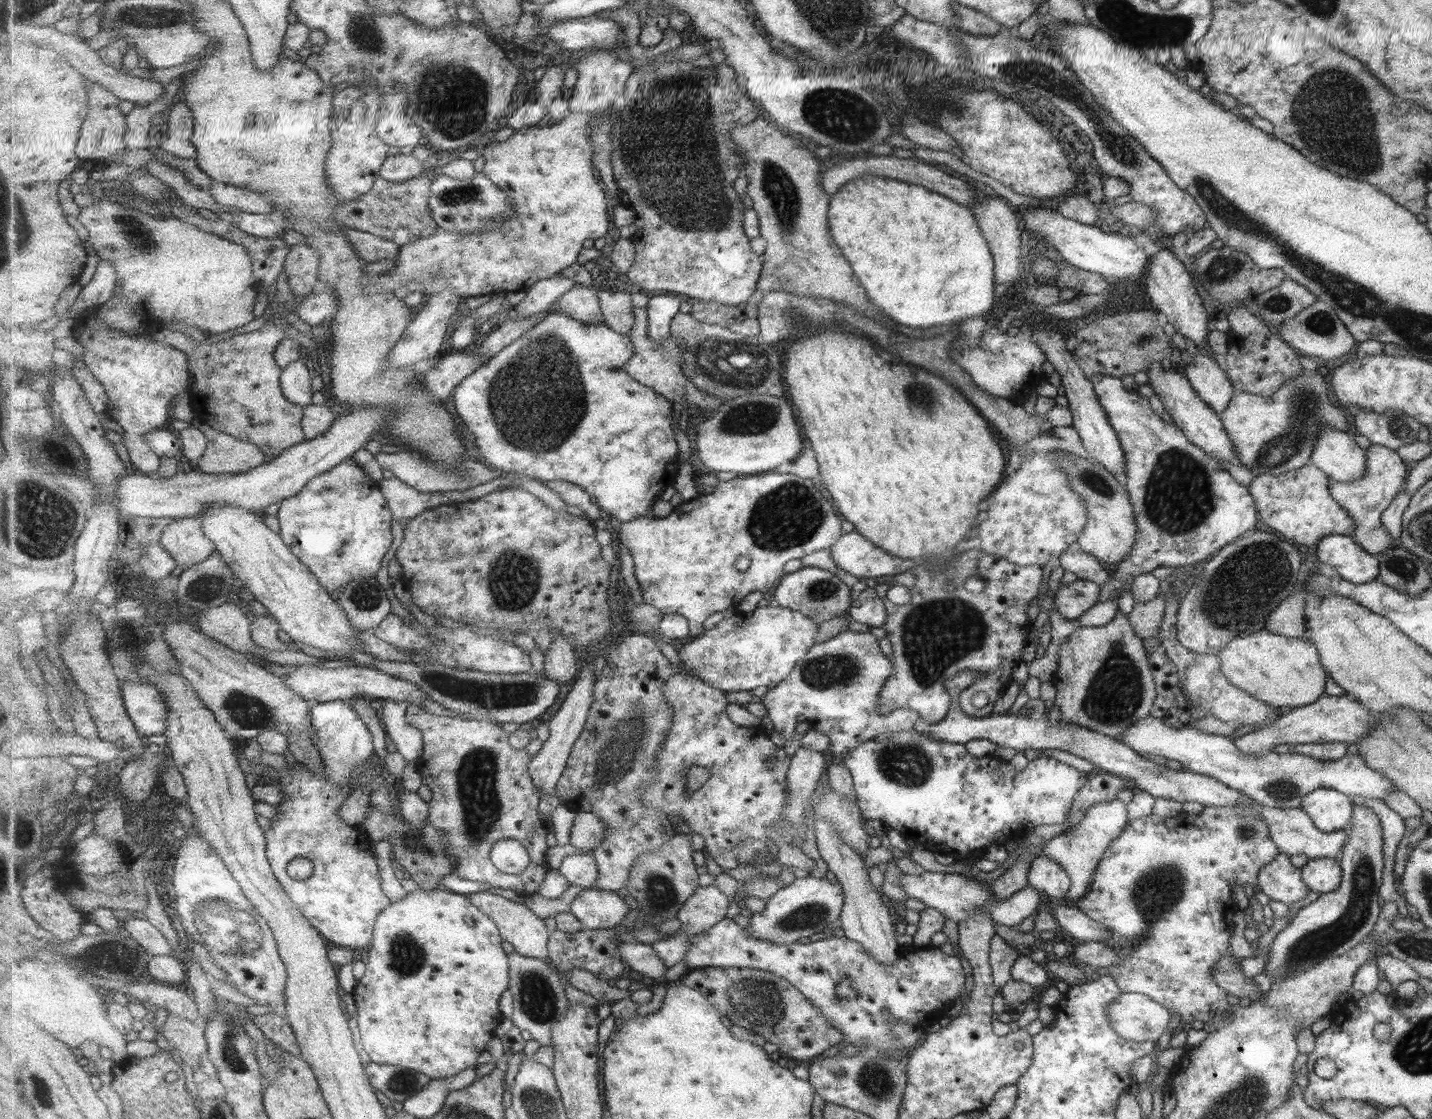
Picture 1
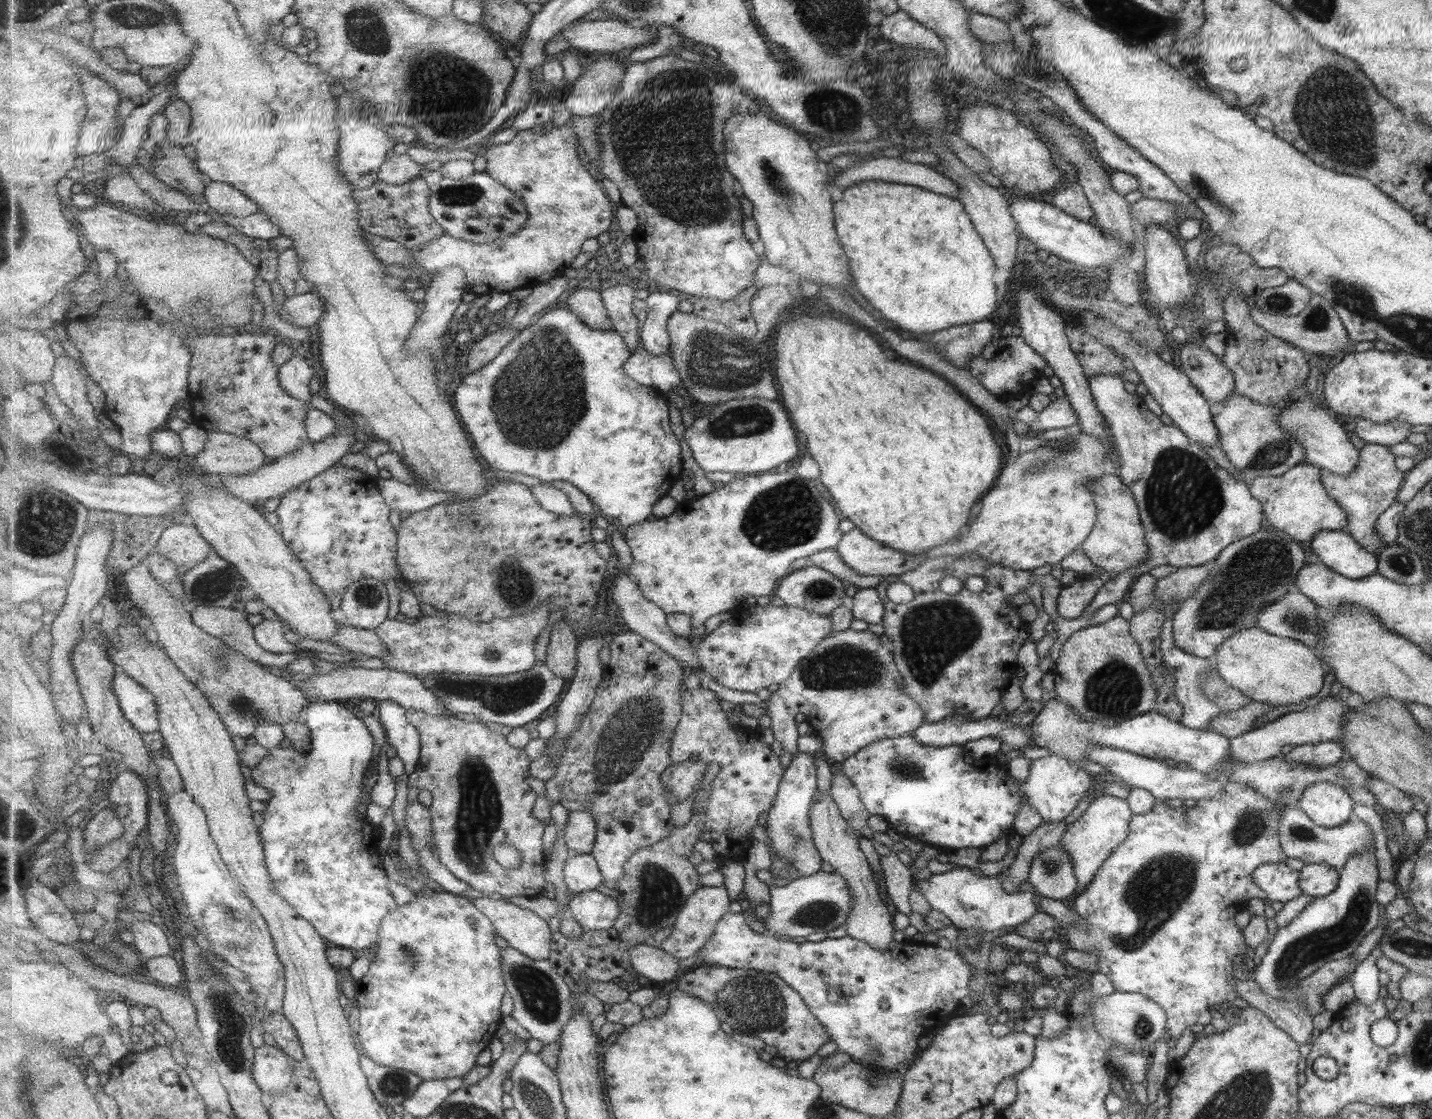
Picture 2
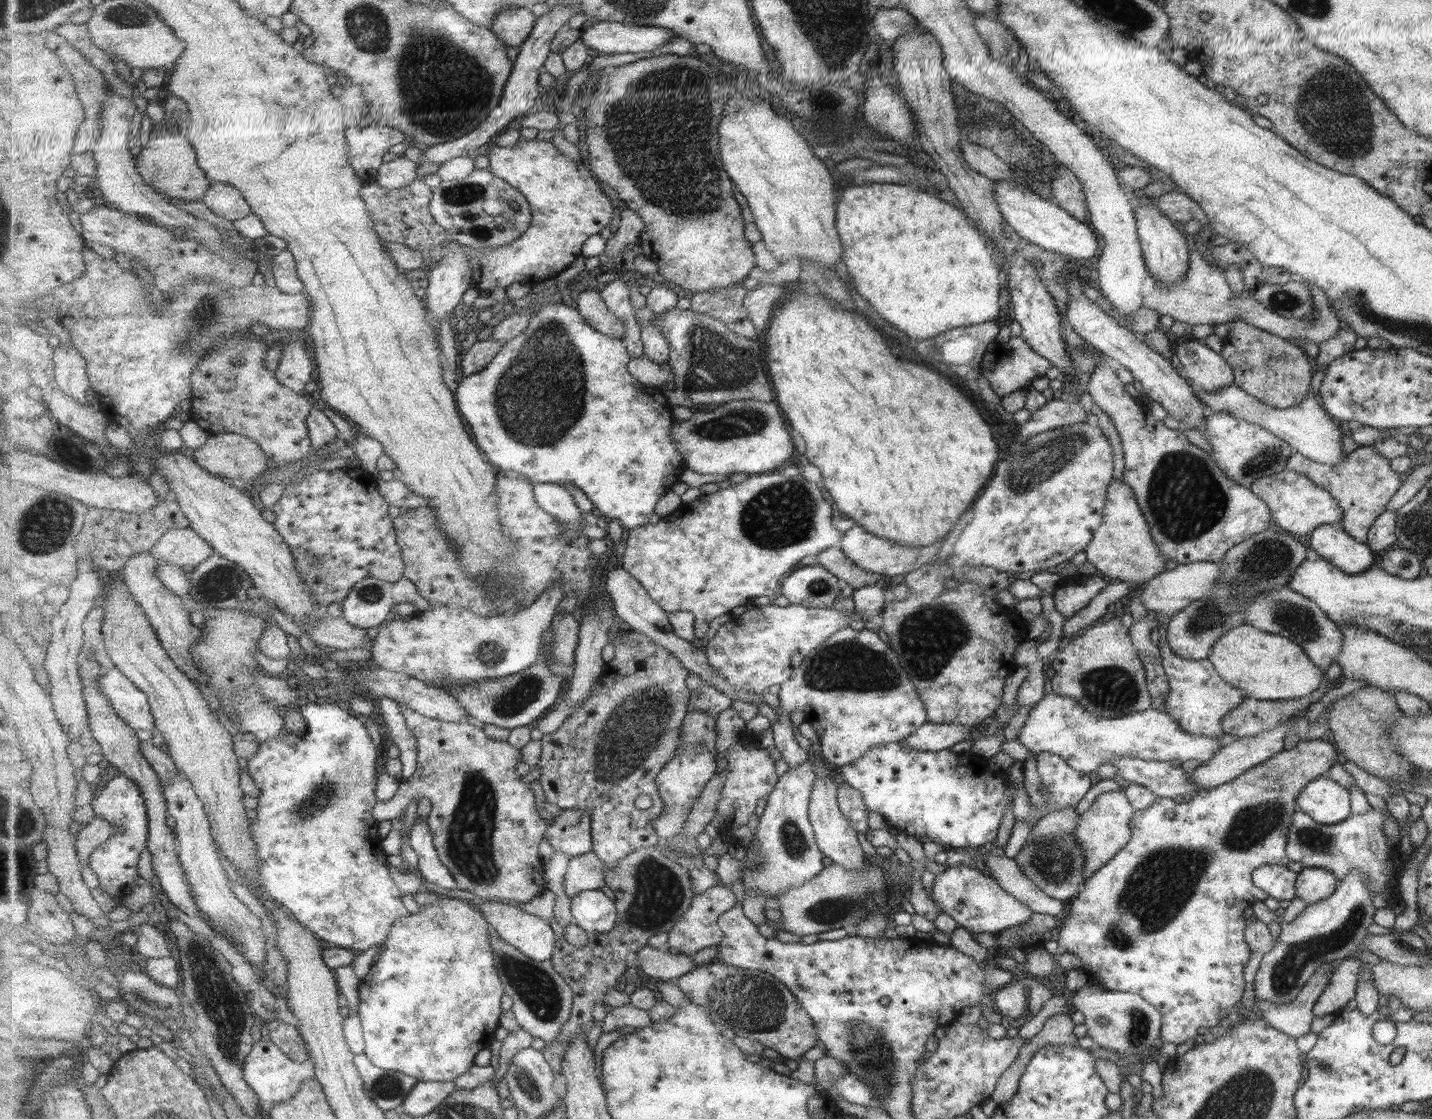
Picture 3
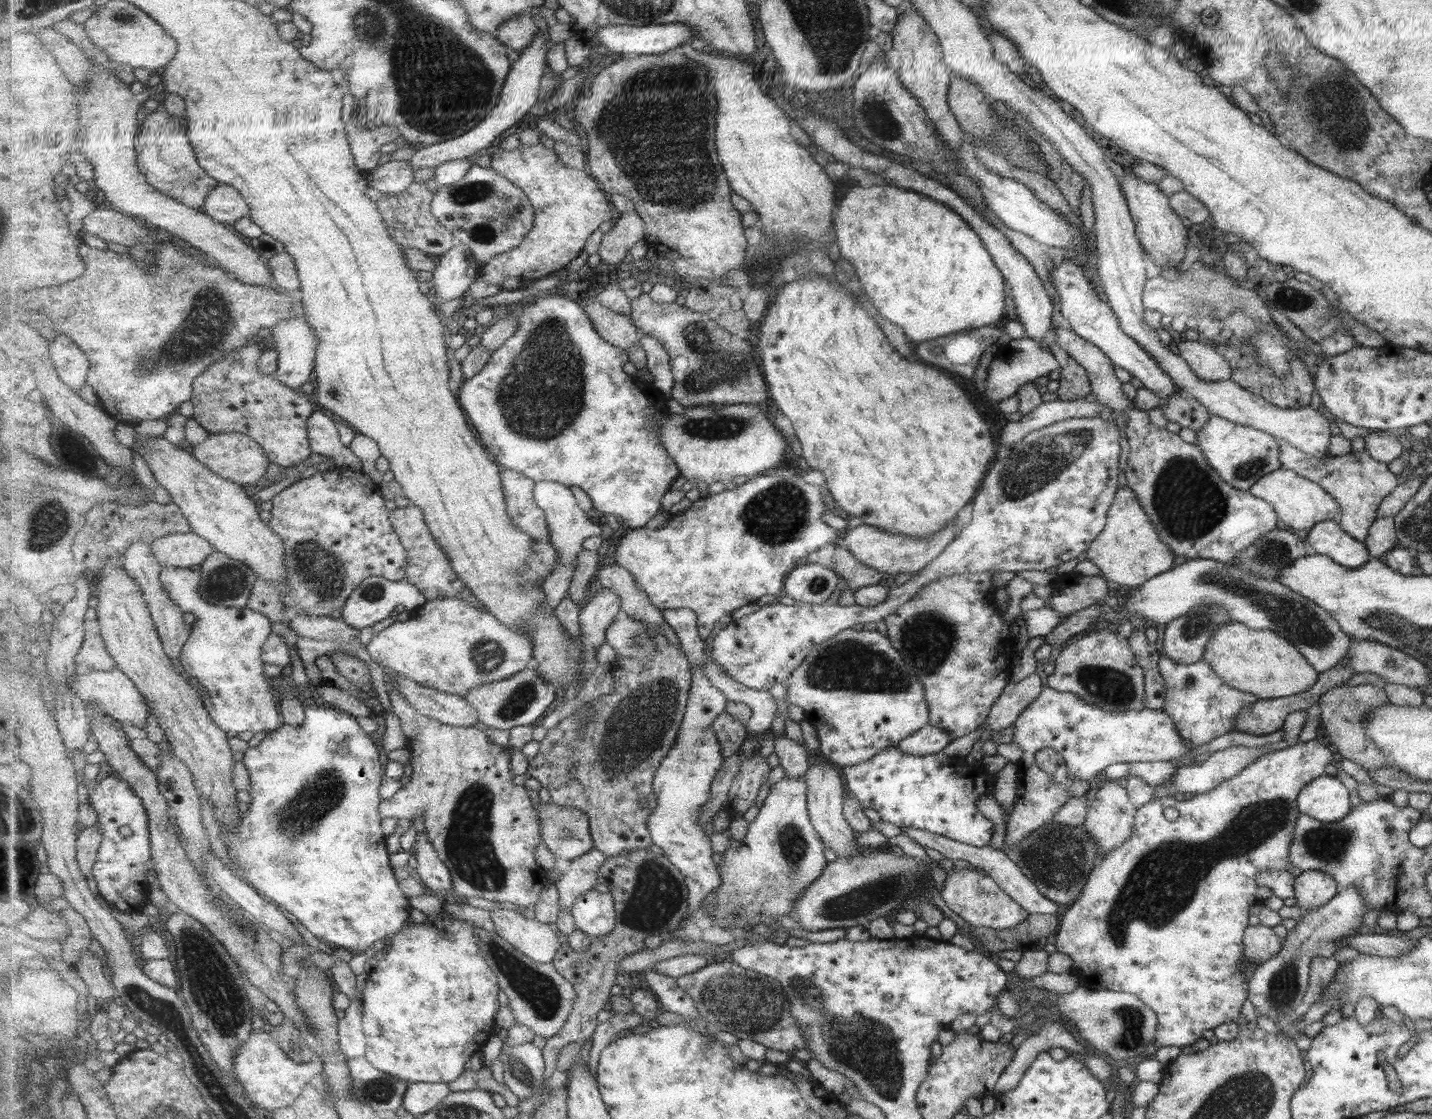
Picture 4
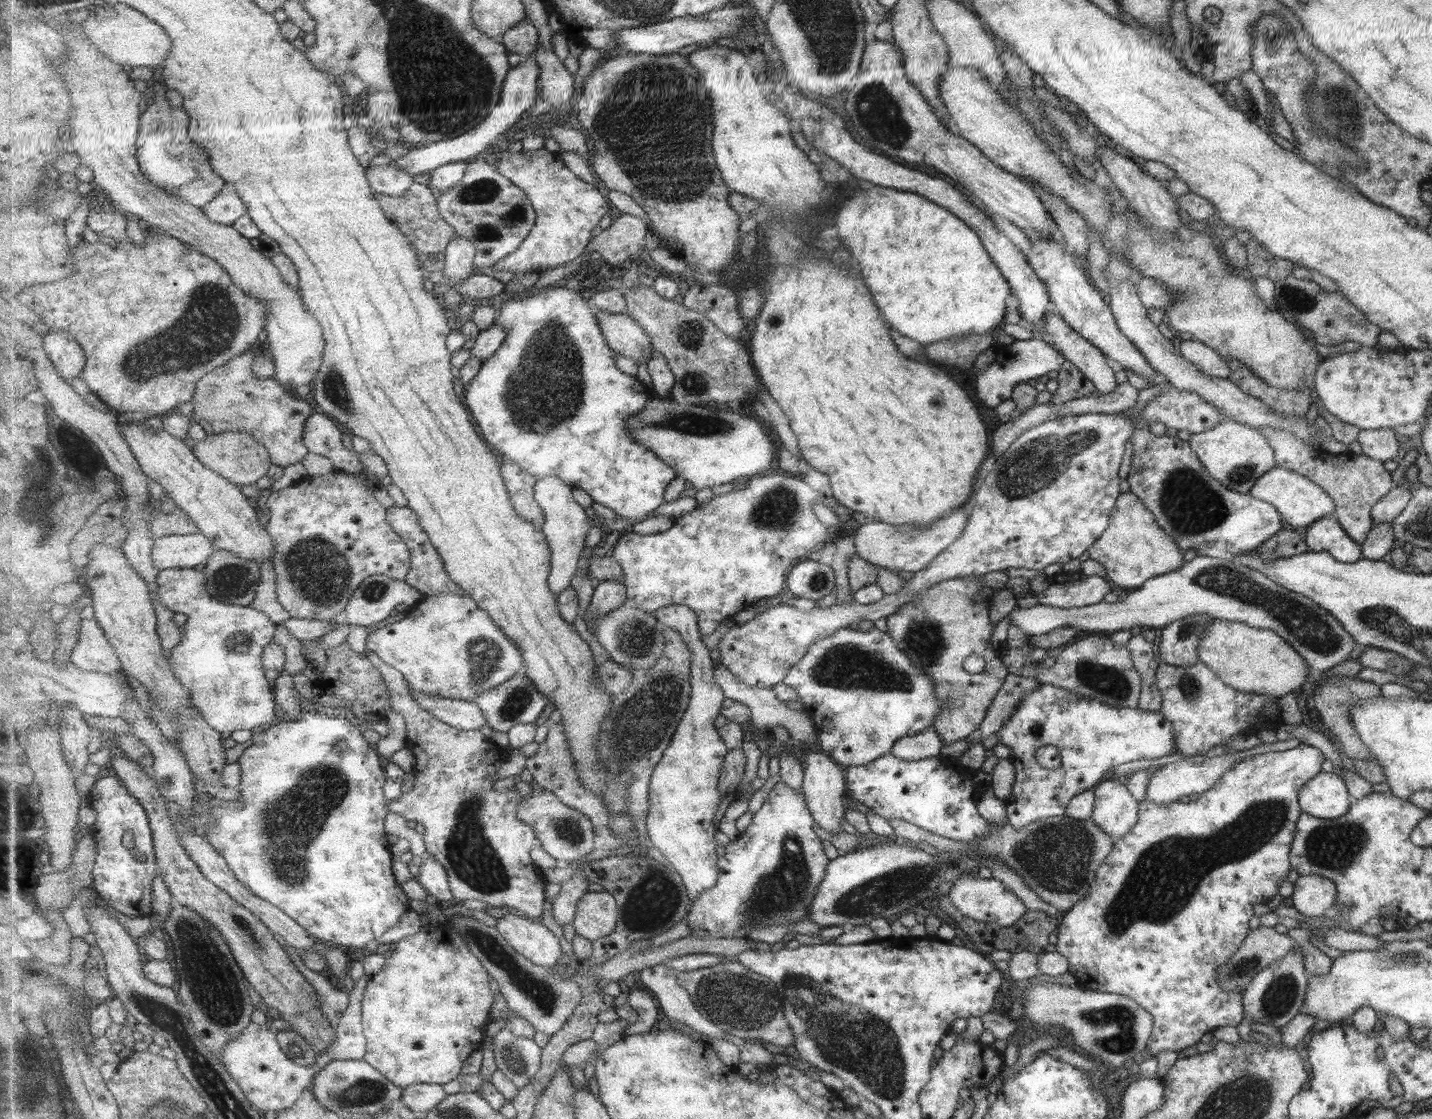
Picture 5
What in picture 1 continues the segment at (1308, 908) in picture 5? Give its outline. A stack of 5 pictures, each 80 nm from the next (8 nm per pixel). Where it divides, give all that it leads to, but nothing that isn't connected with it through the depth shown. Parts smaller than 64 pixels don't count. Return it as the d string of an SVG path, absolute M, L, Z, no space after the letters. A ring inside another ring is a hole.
M1335 858L1308 860L1300 868L1300 875L1307 889L1319 894L1337 889L1341 882L1340 864Z

